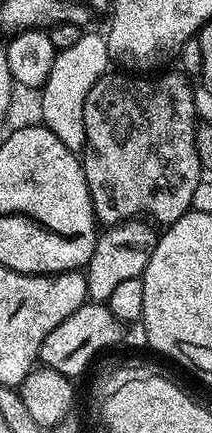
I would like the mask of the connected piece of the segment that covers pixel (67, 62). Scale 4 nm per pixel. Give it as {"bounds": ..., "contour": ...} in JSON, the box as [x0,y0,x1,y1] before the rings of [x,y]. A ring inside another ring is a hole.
{"bounds":[40,30,111,153],"contour":[[[91,30],[86,31],[84,36],[67,49],[56,53],[54,64],[50,70],[49,77],[40,86],[43,102],[42,124],[67,146],[67,150],[80,153],[85,148],[85,127],[83,126],[83,102],[87,94],[91,94],[91,86],[100,76],[110,71],[111,44],[108,39],[96,36]]]}

